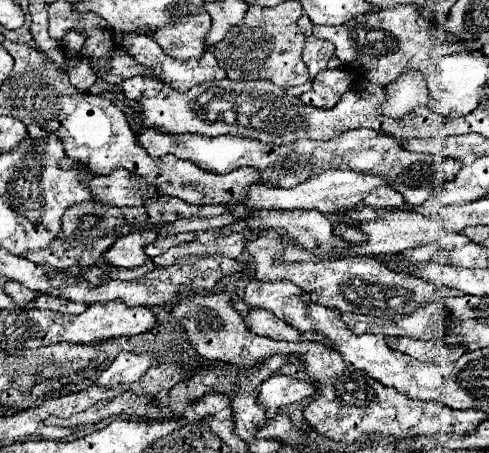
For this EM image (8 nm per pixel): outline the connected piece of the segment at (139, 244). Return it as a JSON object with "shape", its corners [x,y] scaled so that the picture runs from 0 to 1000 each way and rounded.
{"shape":[[[286,508],[266,512],[258,521],[245,521],[213,561],[213,574],[225,574],[237,592],[282,592],[290,587],[303,565],[294,561],[294,543],[315,534],[319,517],[311,508]]]}

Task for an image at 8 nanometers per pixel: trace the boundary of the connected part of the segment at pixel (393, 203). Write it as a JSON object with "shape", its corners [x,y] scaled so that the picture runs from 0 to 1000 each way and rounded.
{"shape":[[[798,411],[765,415],[765,424],[757,424],[757,433],[748,433],[740,446],[761,459],[818,459],[828,450],[824,433]]]}

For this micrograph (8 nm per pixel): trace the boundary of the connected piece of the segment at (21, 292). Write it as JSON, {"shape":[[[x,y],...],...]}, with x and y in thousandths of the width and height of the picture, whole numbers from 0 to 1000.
{"shape":[[[29,623],[29,667],[37,671],[37,675],[53,675],[57,667],[65,667],[70,658],[78,653],[78,645],[70,645],[70,640],[57,640],[57,636],[49,636],[45,627],[37,627],[37,623]]]}

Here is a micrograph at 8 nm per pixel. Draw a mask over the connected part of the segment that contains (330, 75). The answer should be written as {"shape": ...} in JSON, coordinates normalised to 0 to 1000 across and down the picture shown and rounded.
{"shape":[[[667,150],[642,172],[638,199],[618,208],[613,221],[642,238],[683,238],[683,230],[716,199],[720,181],[724,172],[708,150]]]}

